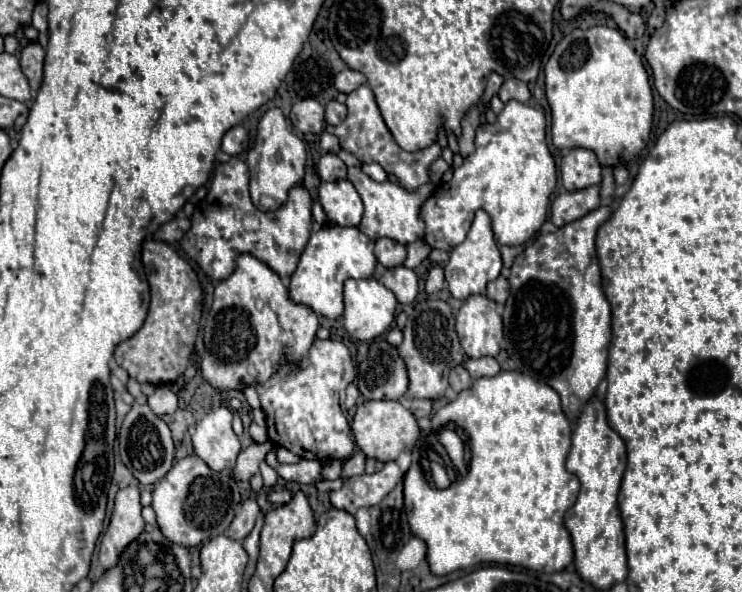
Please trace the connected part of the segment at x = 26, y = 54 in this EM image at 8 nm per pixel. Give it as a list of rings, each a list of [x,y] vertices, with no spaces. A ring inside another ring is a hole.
[[[29,43],[21,51],[21,69],[29,79],[33,93],[41,87],[41,81],[43,81],[43,59],[45,59],[45,51],[39,43]]]

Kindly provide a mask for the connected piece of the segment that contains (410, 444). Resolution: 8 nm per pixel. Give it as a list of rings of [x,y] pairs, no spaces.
[[[363,401],[361,405],[357,405],[351,431],[361,451],[381,463],[395,461],[399,453],[411,451],[415,447],[415,441],[419,439],[419,425],[413,413],[407,411],[399,401]]]

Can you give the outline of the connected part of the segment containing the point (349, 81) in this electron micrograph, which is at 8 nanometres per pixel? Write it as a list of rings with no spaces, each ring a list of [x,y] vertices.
[[[343,69],[335,77],[335,87],[343,93],[351,93],[353,89],[357,89],[359,85],[365,85],[365,83],[367,83],[367,77],[359,71],[353,71],[353,69]]]

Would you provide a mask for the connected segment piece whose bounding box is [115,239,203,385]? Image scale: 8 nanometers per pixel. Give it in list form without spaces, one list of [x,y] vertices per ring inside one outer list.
[[[151,239],[143,243],[143,265],[151,287],[149,313],[143,327],[133,337],[117,345],[115,361],[139,383],[149,381],[153,385],[163,385],[175,381],[189,365],[193,341],[201,321],[203,291],[191,265],[179,257],[173,247],[167,245],[165,249],[165,243],[161,241]]]

